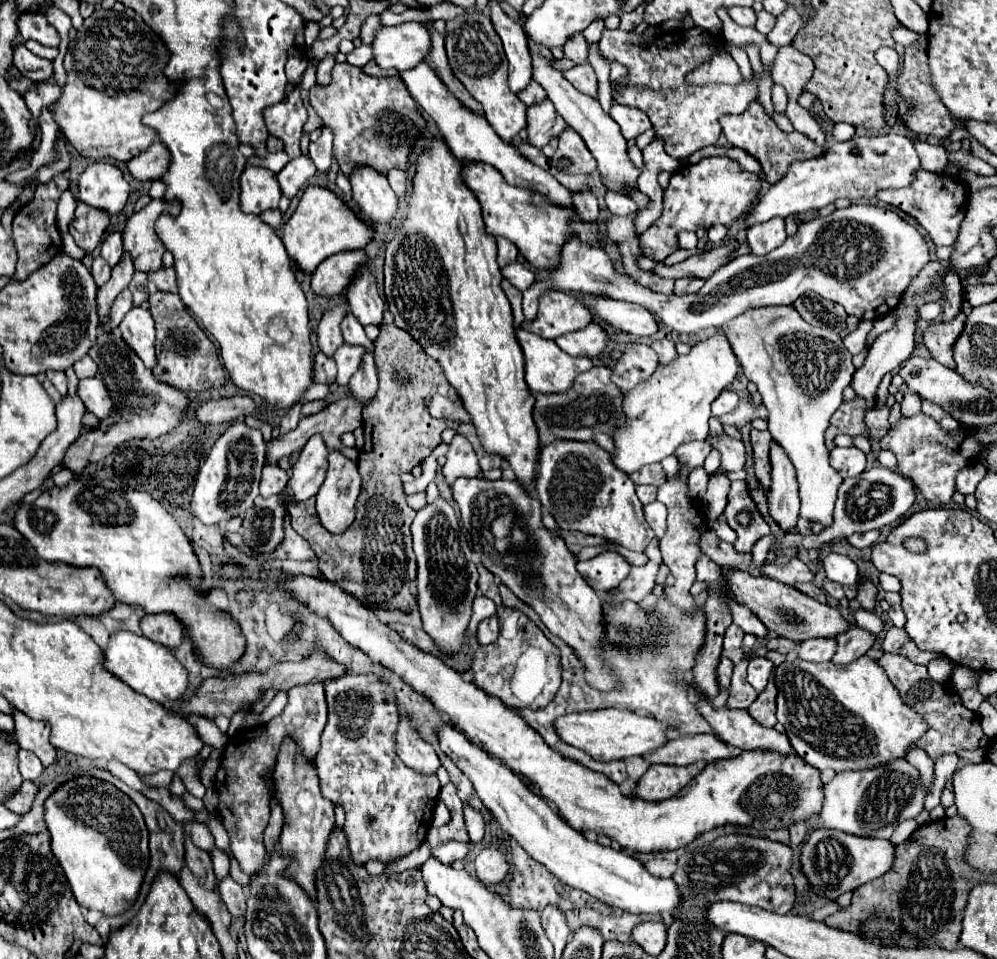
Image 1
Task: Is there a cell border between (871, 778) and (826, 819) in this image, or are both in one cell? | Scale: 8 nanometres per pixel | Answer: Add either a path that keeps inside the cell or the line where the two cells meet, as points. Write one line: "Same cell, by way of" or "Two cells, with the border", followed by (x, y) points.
Same cell, by way of (863, 784)

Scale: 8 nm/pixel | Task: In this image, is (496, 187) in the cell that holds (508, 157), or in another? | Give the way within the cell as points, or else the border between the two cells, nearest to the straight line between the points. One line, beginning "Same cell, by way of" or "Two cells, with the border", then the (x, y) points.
Two cells, with the border (461, 160), (482, 161), (492, 165), (501, 172), (501, 175), (503, 175), (509, 185), (524, 187), (550, 201)

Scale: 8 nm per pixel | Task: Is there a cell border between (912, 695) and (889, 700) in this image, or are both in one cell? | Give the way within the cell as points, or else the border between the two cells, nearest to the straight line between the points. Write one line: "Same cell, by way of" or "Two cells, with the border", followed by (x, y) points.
Two cells, with the border (878, 661), (879, 665), (885, 670), (887, 677), (891, 680), (891, 683), (899, 691), (903, 703), (919, 713), (927, 722), (927, 732), (914, 745)

